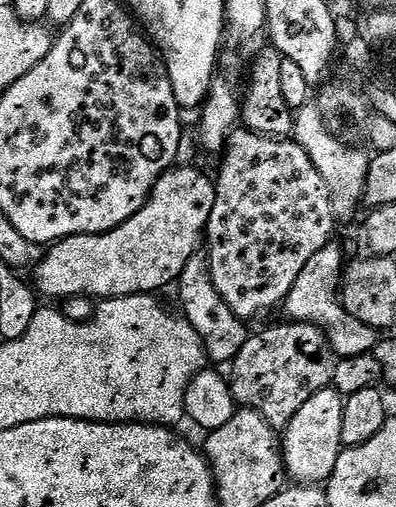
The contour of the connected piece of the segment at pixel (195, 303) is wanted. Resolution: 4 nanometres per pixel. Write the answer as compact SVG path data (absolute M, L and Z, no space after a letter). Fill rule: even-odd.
M202 252L192 254L189 261L185 263L185 267L179 272L177 278L178 285L179 305L183 308L180 309L182 316L187 318L193 331L197 331L208 358L212 362L230 363L234 361L237 351L241 351L241 347L245 347L249 329L243 326L246 325L244 318L233 315L233 311L229 311L229 303L225 303L225 299L221 299L221 295L217 295L217 287L213 287L211 278L211 266L208 258Z

